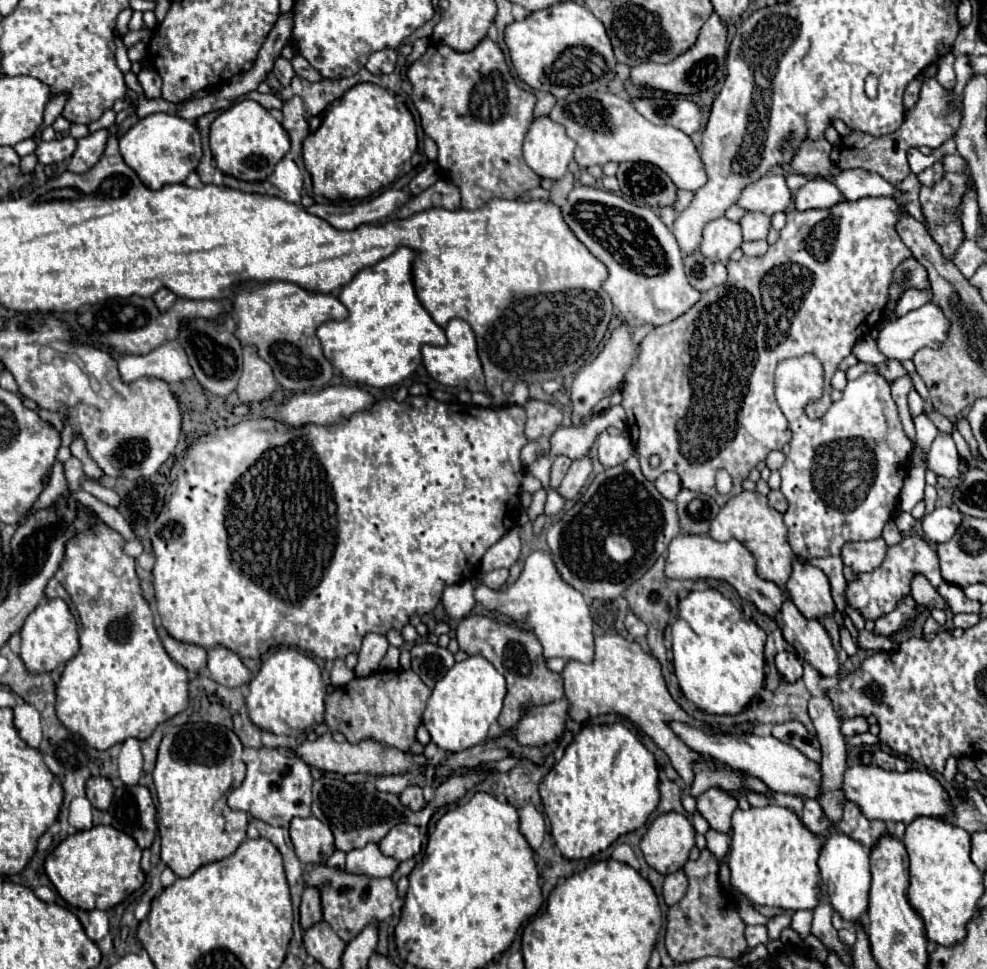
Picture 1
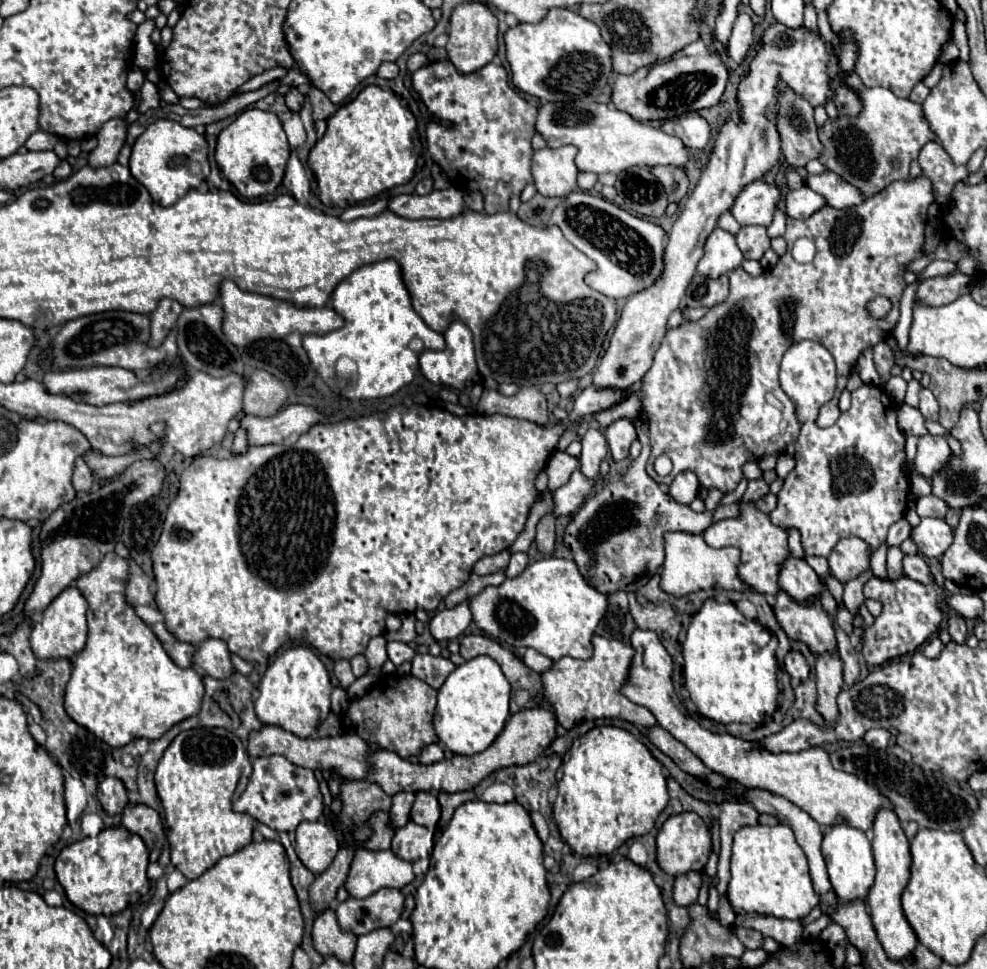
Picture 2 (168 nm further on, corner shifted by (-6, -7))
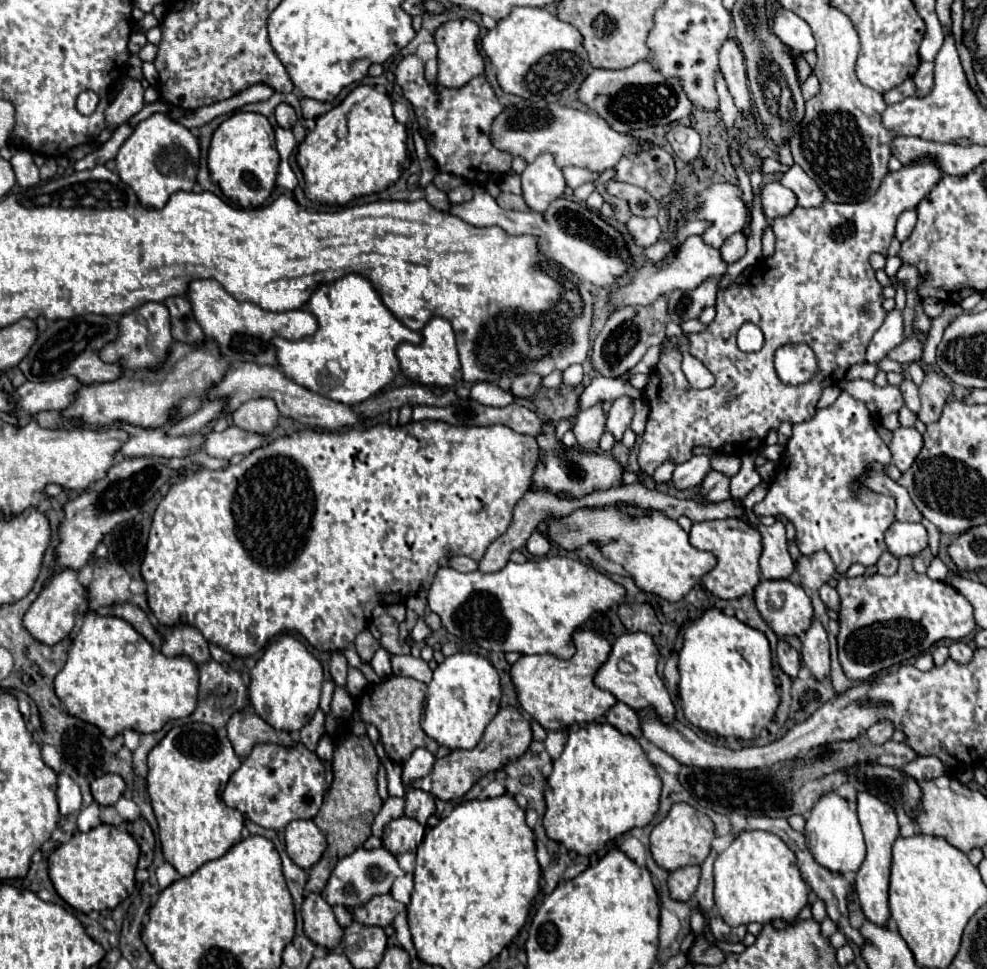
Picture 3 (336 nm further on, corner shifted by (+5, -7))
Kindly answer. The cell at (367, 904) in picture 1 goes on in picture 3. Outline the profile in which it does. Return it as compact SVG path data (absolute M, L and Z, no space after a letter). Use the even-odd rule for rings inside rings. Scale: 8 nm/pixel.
M381 894L381 896L373 896L367 904L349 908L351 916L355 922L363 924L363 926L389 926L395 918L395 914L399 912L399 904L393 900L391 894Z

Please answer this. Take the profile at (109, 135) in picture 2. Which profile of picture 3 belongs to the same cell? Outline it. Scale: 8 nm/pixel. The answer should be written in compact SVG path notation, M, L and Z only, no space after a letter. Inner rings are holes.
M127 78L121 92L117 94L117 98L105 110L107 130L113 132L121 122L127 122L131 116L141 112L143 106L145 106L145 100L141 100L141 98L143 98L141 82Z

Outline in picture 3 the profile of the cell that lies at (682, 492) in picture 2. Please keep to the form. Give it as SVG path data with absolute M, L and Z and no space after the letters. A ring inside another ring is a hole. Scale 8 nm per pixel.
M693 456L691 460L679 464L673 472L673 486L677 490L689 490L701 484L705 474L711 470L707 456Z

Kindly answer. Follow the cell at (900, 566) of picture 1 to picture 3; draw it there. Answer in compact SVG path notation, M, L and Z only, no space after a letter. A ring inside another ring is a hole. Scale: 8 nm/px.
M933 558L931 566L929 566L929 578L943 582L947 578L947 572L949 572L949 568L945 566L945 562L941 558Z

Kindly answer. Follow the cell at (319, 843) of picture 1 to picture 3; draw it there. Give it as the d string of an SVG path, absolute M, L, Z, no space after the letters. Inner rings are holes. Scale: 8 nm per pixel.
M295 820L285 828L285 846L289 858L303 870L309 870L319 862L327 848L325 834L313 824L313 820Z

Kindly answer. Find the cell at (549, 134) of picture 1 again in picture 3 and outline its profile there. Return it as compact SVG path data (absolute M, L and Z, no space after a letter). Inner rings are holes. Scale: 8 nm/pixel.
M541 154L535 158L535 162L527 164L521 174L521 182L523 198L535 212L545 212L547 206L555 198L563 196L565 190L565 178L561 168L555 166L553 154Z

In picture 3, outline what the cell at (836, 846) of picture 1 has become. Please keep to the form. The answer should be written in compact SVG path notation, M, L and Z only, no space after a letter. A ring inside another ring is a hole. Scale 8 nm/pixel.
M831 792L819 798L819 802L811 810L811 818L807 820L803 834L815 862L833 874L857 872L865 860L865 842L863 842L863 832L861 832L857 814L847 804L847 800L837 792Z

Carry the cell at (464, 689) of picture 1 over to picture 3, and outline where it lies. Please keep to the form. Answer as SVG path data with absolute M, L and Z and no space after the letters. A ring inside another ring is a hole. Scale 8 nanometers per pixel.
M459 652L445 658L433 672L427 688L425 712L421 728L429 738L445 748L475 748L483 736L485 726L493 720L501 702L499 674L491 662L479 654Z

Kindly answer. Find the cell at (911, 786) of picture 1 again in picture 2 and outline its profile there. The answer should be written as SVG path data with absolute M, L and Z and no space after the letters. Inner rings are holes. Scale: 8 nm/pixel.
M636 628L632 632L632 648L636 650L628 678L620 692L632 702L648 708L656 722L668 730L678 742L682 742L688 750L692 750L710 770L744 784L746 788L760 788L772 794L784 796L802 810L806 810L822 828L828 828L840 820L846 820L850 826L868 830L874 822L874 816L880 808L892 808L888 798L884 798L876 786L868 782L844 774L830 764L828 752L824 748L810 748L796 754L772 754L766 750L758 750L754 742L746 742L734 738L730 734L714 734L704 730L680 704L674 684L672 684L672 658L662 646L660 638L652 630Z

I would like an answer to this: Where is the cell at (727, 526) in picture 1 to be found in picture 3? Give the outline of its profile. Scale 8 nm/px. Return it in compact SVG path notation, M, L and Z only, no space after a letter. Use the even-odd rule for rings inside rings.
M725 518L725 520L705 520L695 522L689 532L689 542L699 550L709 550L717 556L717 566L703 576L703 584L709 592L719 598L741 598L755 590L761 582L759 574L759 556L763 550L761 534L739 518Z

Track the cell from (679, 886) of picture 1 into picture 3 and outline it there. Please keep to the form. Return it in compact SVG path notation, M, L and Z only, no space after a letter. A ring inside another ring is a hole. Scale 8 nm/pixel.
M685 866L685 868L671 872L669 880L667 880L669 896L673 900L679 900L679 902L689 902L697 890L699 874L701 874L699 866Z

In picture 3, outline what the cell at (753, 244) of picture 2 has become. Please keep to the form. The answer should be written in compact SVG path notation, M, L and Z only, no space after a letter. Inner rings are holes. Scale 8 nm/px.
M743 232L731 234L731 236L723 242L723 246L721 246L721 256L723 256L723 260L725 260L727 264L733 264L733 262L737 262L739 258L743 258L745 252L747 252L747 238L745 238Z

